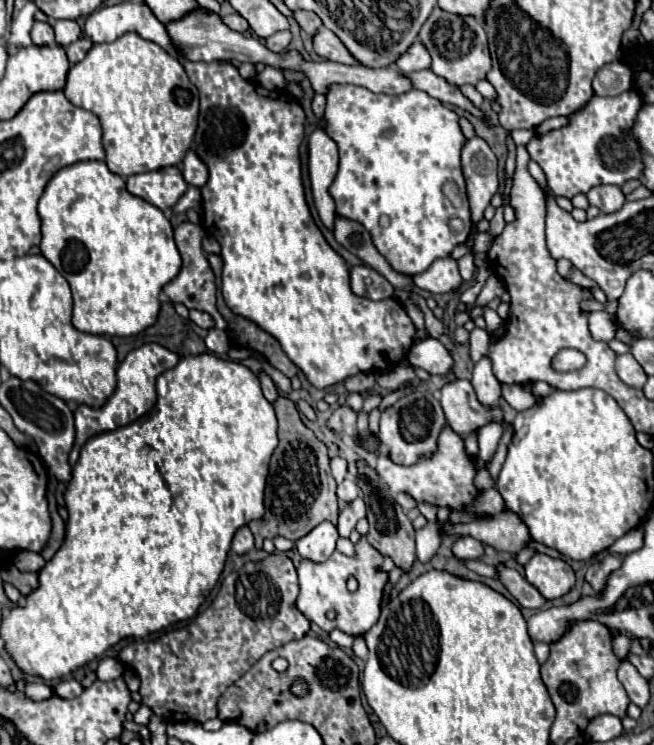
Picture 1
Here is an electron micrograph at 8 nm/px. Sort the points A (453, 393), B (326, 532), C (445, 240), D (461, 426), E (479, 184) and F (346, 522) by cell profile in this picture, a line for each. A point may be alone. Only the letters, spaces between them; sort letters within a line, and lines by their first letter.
A D
B
C
E
F

